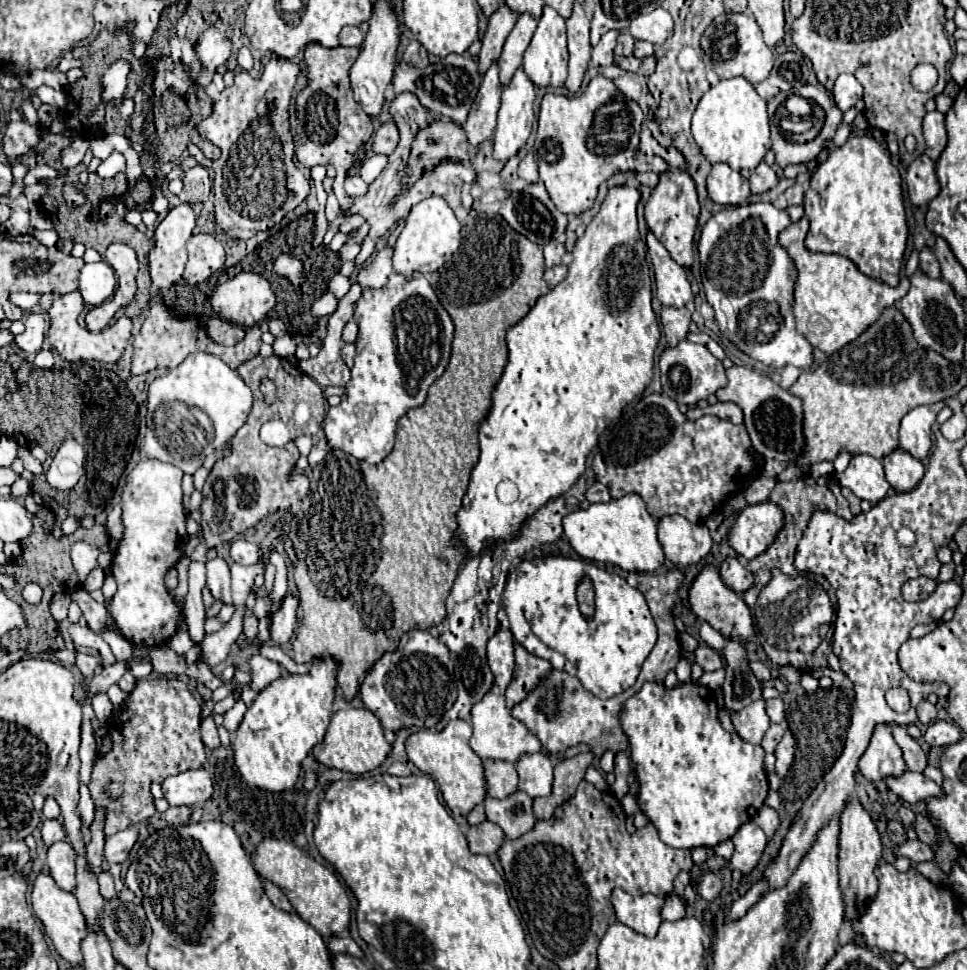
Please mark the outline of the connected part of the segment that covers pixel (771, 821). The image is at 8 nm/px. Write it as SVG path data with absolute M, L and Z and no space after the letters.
M763 806L759 810L759 814L755 816L755 822L759 824L759 828L763 828L763 832L765 832L765 836L767 836L769 841L773 838L773 834L775 834L779 827L779 812L775 812L769 806Z

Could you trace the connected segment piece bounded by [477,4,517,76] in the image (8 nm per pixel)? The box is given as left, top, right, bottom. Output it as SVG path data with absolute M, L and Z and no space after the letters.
M501 4L501 8L489 18L489 28L481 40L481 52L477 56L477 64L479 64L479 74L483 76L483 72L487 72L487 68L491 64L495 64L499 60L499 52L503 52L503 44L511 32L511 28L515 26L515 12L511 12L505 4Z

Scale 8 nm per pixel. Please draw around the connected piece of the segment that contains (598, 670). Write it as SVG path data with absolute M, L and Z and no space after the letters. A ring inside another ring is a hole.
M541 556L523 560L507 578L503 608L509 616L515 640L527 652L545 658L557 670L577 676L583 686L599 698L611 698L631 688L639 676L641 664L657 642L655 620L643 594L631 588L625 578L581 558ZM583 578L589 578L595 590L595 616L591 622L587 622L577 608L577 586Z

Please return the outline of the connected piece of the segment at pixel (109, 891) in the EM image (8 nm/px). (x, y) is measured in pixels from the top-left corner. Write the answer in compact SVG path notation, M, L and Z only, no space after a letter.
M103 870L101 876L99 876L99 894L103 896L105 902L117 898L117 892L115 892L115 888L113 888L113 878L111 878L111 874L105 872L105 870Z

